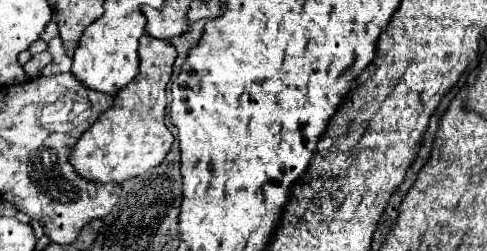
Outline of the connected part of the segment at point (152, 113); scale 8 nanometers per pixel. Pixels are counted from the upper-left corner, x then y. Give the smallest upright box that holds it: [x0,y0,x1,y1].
[70,35,176,181]

